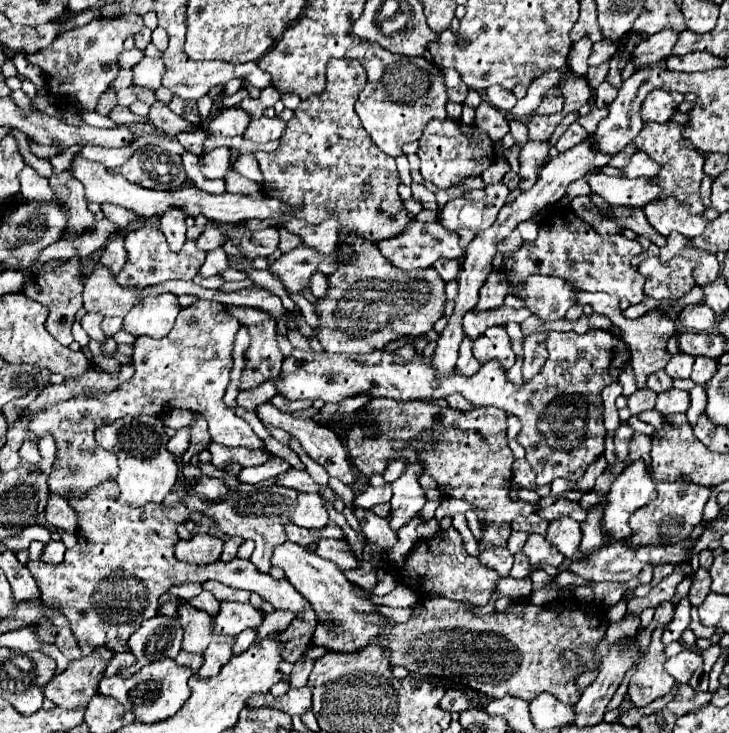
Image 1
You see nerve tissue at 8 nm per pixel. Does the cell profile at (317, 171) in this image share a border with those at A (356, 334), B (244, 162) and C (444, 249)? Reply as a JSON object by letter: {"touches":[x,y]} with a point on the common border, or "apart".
{"A":{"touches":[358,236]},"B":{"touches":[259,167]},"C":{"touches":[396,236]}}

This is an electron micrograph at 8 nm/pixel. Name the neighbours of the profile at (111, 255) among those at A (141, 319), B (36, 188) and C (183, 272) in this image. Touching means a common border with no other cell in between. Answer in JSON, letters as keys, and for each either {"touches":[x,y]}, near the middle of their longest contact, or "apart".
{"A":"apart","B":"apart","C":{"touches":[126,254]}}

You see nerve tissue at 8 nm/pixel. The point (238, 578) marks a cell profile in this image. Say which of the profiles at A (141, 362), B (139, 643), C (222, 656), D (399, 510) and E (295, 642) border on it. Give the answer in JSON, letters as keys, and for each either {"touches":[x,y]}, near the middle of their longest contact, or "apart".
{"A":{"touches":[90,489]},"B":{"touches":[136,629]},"C":"apart","D":"apart","E":{"touches":[302,609]}}

